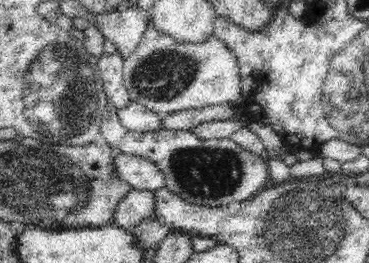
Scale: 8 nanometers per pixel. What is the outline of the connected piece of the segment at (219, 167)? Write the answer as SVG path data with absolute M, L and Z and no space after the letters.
M108 104L101 122L101 136L118 153L132 154L156 162L164 172L164 187L194 205L227 206L233 201L253 198L269 184L265 155L256 155L232 139L200 139L190 130L160 129L147 133L129 131L122 125L116 108Z

